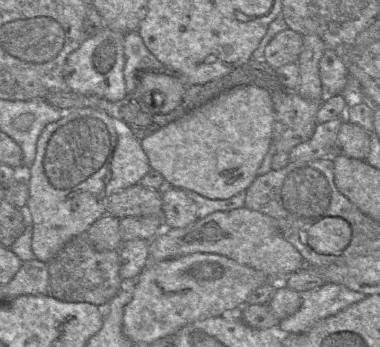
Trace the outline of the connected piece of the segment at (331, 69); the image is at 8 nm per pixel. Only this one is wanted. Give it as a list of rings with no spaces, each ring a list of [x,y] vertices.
[[[326,48],[319,62],[319,74],[327,94],[341,94],[348,79],[346,59]]]

